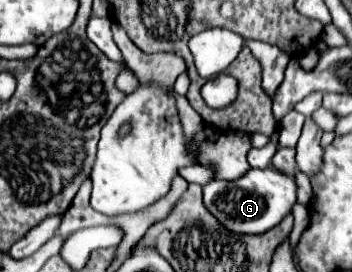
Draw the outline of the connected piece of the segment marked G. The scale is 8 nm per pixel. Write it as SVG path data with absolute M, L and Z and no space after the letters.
M250 169L244 177L236 181L210 181L204 185L204 207L224 225L224 229L240 235L260 235L266 233L268 229L274 229L294 207L296 203L296 183L292 175L284 175L278 169Z

